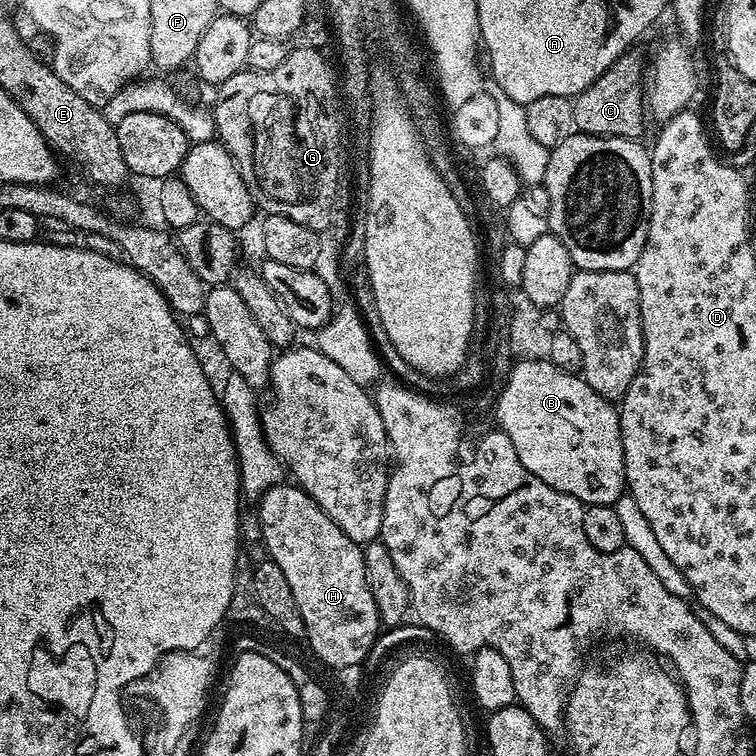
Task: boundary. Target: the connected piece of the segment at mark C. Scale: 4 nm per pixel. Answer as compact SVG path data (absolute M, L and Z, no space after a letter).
M629 50L618 57L590 87L582 90L572 100L572 122L576 132L585 132L588 136L613 136L627 140L640 140L644 132L646 117L646 60L637 50Z

